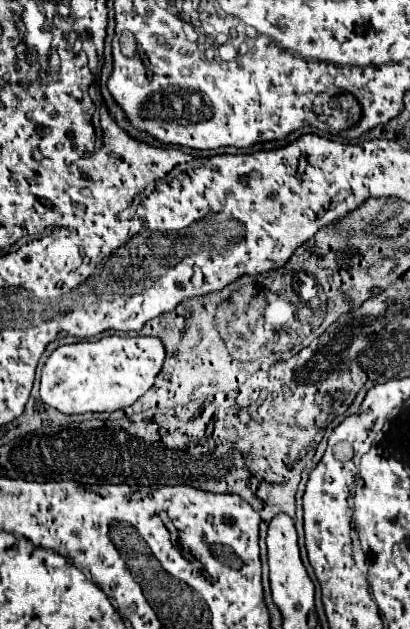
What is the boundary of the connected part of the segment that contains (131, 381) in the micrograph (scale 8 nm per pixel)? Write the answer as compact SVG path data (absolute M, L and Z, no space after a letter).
M108 335L96 341L62 345L42 367L40 397L46 405L66 415L124 409L154 385L162 363L164 345L156 337Z

